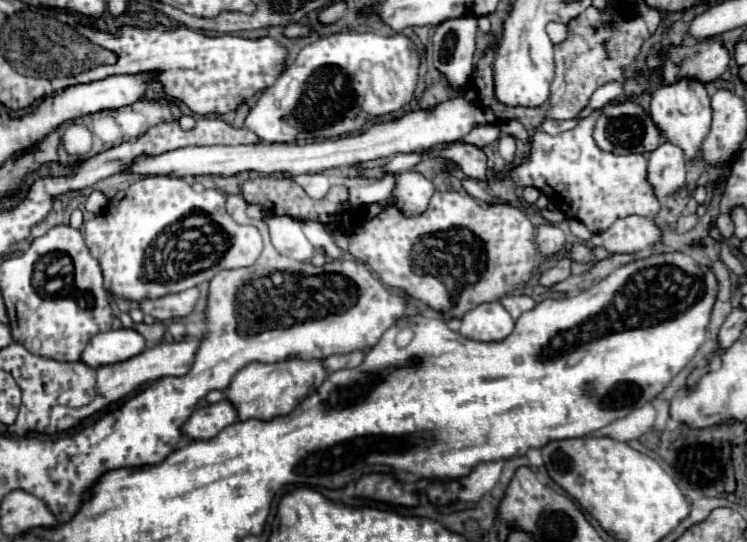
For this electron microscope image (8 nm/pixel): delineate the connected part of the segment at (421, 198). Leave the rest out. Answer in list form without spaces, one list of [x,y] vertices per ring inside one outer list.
[[[405,170],[395,174],[395,188],[391,196],[395,202],[393,208],[399,208],[403,216],[417,216],[425,212],[429,206],[431,196],[435,194],[435,184],[415,170]]]

